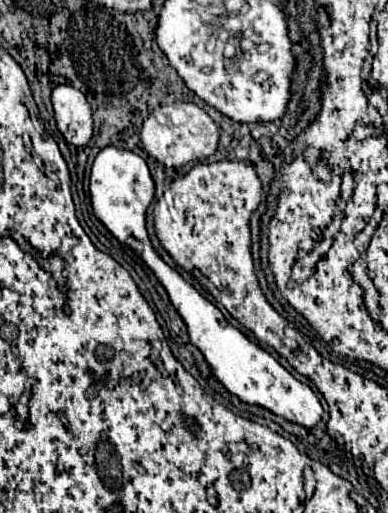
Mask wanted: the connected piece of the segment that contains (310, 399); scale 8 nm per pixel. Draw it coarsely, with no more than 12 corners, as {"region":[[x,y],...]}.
{"region":[[152,249],[168,291],[214,379],[242,403],[314,427],[316,393],[232,327]]}

